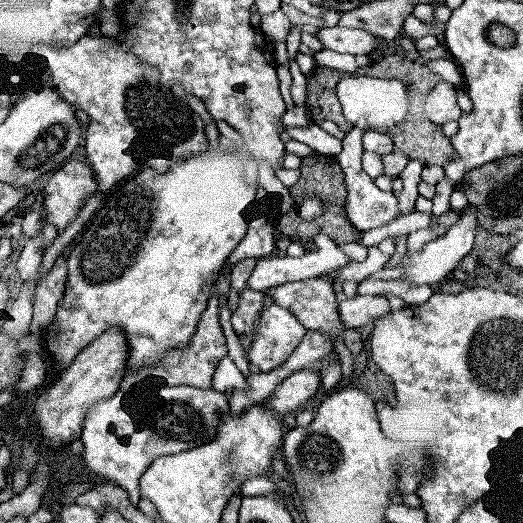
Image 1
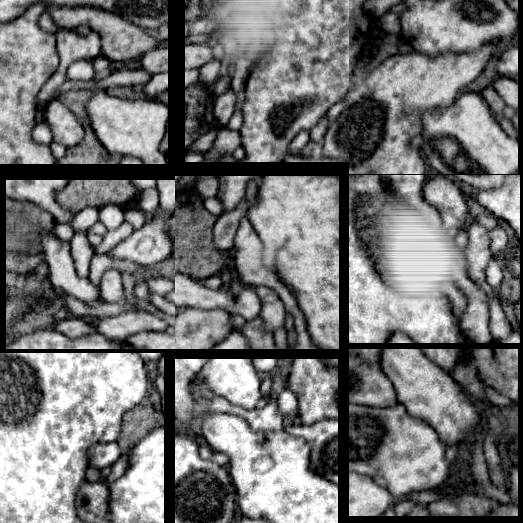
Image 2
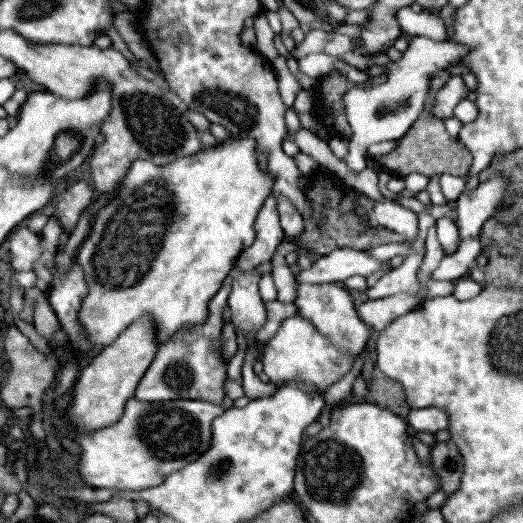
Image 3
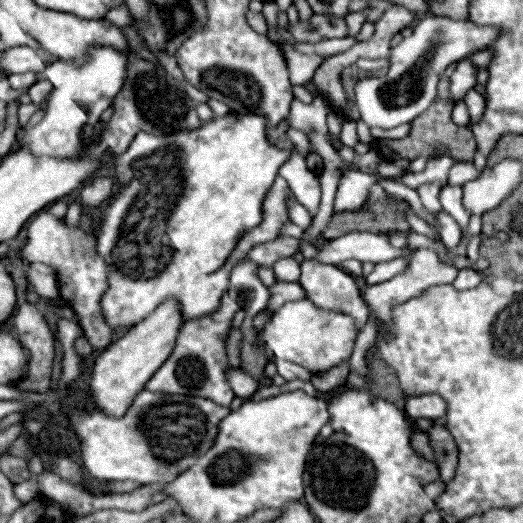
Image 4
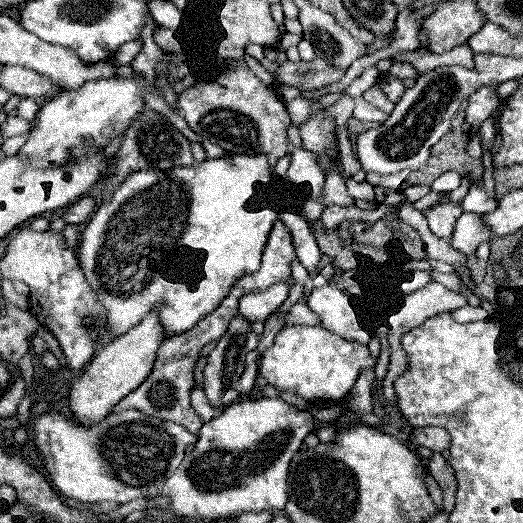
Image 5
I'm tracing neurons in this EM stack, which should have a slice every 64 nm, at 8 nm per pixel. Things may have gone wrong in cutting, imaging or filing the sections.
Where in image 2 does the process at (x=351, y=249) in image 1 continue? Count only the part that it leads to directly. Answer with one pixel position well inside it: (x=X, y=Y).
(x=160, y=286)

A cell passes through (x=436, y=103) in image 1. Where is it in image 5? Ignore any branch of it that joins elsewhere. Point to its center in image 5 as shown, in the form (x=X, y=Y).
(x=483, y=104)

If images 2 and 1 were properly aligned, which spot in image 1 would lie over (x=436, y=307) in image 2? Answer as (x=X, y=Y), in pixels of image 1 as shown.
(x=83, y=293)

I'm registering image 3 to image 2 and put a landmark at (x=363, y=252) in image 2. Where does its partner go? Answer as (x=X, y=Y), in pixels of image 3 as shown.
(x=156, y=248)

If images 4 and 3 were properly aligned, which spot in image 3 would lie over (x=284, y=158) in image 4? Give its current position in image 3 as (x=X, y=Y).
(x=282, y=176)

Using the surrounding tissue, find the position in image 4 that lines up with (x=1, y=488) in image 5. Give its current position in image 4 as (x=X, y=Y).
(x=34, y=470)

